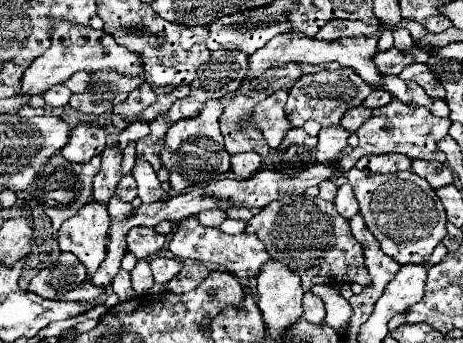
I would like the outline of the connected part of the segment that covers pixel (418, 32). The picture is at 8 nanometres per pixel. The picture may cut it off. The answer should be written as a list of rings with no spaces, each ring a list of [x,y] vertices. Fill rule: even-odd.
[[[401,18],[401,22],[399,22],[397,26],[405,26],[405,30],[409,30],[415,40],[421,40],[421,38],[425,38],[425,36],[429,34],[429,32],[425,30],[425,26],[421,26],[419,22],[413,22],[413,20],[409,20],[409,18]]]

